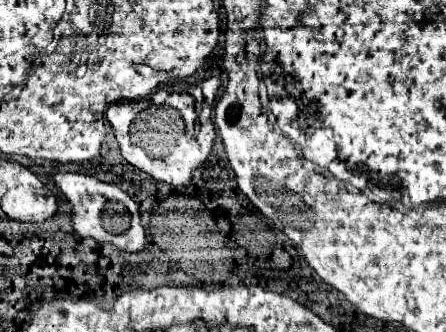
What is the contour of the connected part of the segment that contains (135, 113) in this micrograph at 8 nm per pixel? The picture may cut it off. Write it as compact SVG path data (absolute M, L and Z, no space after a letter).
M210 77L198 85L202 91L198 99L190 93L168 93L160 89L150 101L112 103L106 111L106 119L114 129L122 157L156 181L188 187L192 183L192 173L208 159L214 147L216 131L212 125L212 107L218 87L220 79Z

